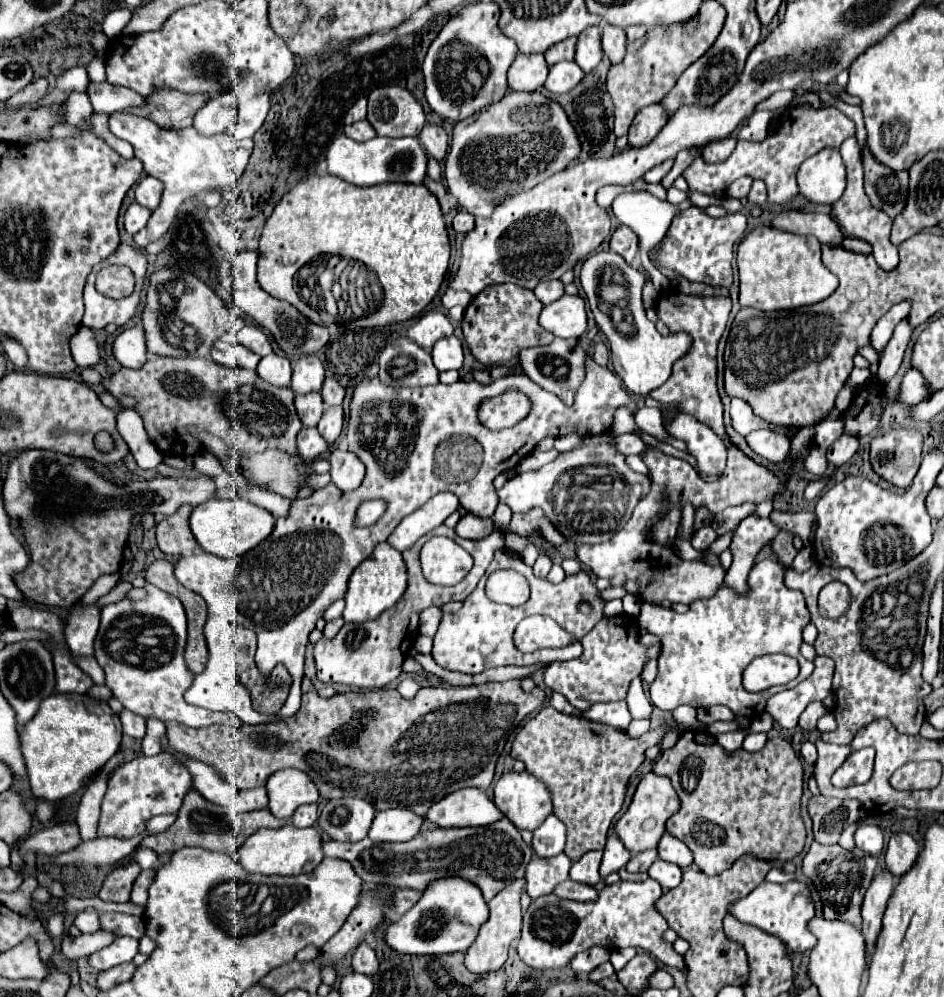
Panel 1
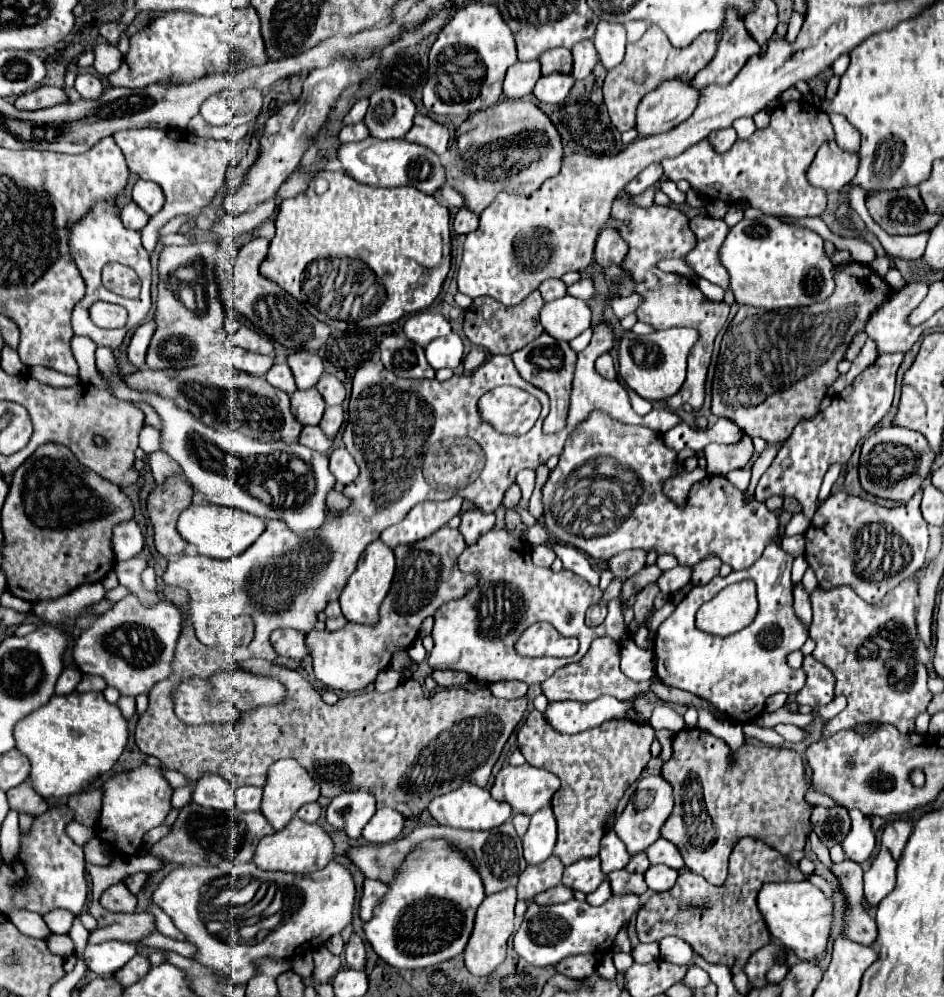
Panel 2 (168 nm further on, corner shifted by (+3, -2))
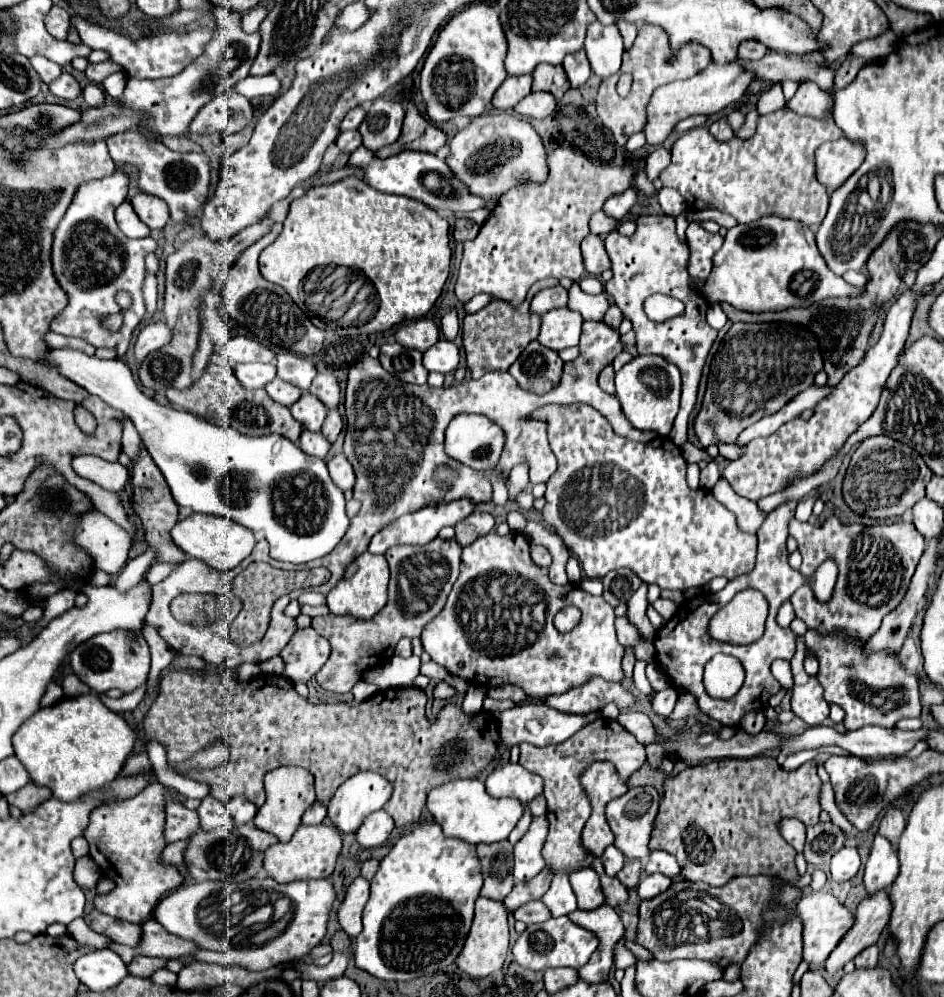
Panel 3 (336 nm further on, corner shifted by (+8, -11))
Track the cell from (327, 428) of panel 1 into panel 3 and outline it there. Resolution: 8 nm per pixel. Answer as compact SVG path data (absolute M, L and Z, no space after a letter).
M329 410L327 420L325 420L323 428L321 428L321 434L323 434L329 442L335 442L341 430L343 430L343 420L341 420L341 414L339 414L337 410Z

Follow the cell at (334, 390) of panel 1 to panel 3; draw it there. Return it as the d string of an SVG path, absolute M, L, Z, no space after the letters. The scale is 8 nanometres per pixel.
M317 374L309 392L317 396L327 408L337 408L339 404L339 384L337 378L331 374Z

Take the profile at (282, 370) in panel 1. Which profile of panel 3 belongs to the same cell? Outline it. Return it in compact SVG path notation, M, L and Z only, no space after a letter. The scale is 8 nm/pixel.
M275 378L273 380L273 384L267 384L267 394L275 400L275 402L279 402L279 404L285 404L285 406L293 406L299 398L301 398L301 390L299 388L295 388L293 384L289 384L289 382L283 382L283 380L279 380L279 378Z

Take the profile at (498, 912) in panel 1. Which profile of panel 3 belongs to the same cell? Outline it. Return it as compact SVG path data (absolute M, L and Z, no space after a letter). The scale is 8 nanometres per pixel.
M481 896L477 898L473 926L469 930L469 936L465 940L465 946L463 946L461 954L455 960L459 970L469 974L471 978L485 978L485 976L493 974L495 970L503 968L503 962L505 962L505 956L507 956L507 948L509 948L507 916L509 916L509 912L507 912L507 908L503 908L501 902L489 900L489 898L481 898Z

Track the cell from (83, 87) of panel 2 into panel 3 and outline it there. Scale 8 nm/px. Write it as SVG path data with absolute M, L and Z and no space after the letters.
M63 72L57 80L53 80L49 84L49 90L51 90L51 94L55 94L59 98L65 98L65 100L75 100L81 94L81 88L79 88L77 80L69 72Z

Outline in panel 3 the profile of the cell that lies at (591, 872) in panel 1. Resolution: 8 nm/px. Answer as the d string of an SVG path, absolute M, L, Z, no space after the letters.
M591 868L575 870L569 874L569 882L571 882L571 888L577 896L579 910L595 910L607 902L595 870L591 870Z

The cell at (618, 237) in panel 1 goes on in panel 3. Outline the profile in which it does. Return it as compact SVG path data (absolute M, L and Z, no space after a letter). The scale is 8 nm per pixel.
M589 234L583 242L581 242L581 252L583 252L583 264L585 264L585 270L593 276L599 276L601 272L609 270L611 266L611 260L605 252L605 246L603 246L603 240L597 236L597 234Z

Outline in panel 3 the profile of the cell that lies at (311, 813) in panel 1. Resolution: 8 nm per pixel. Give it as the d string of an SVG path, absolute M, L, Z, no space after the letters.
M313 802L303 814L303 824L321 824L325 816L327 816L327 806L321 802Z

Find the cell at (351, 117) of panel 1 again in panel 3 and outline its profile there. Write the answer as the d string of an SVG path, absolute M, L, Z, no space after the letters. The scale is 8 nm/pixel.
M361 106L353 108L353 110L347 112L347 116L343 118L341 130L357 130L359 124L363 122L363 118L365 118L365 108L361 108Z

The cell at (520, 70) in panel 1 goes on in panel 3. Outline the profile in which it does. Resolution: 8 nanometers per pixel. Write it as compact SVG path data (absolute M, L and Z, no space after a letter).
M509 76L497 88L493 96L493 106L497 110L511 110L531 92L531 76Z

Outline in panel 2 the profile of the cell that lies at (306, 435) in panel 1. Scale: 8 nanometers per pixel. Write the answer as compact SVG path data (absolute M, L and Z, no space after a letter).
M304 427L302 433L300 433L298 443L306 445L314 451L320 451L320 453L326 453L332 447L332 441L326 435L322 435L320 427Z

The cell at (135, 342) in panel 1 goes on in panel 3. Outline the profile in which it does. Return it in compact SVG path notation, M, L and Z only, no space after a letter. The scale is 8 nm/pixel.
M151 322L151 324L147 324L139 332L137 342L135 342L135 356L137 356L137 360L143 360L149 352L159 350L165 344L169 344L171 336L173 336L173 332L171 332L171 328L165 322Z

